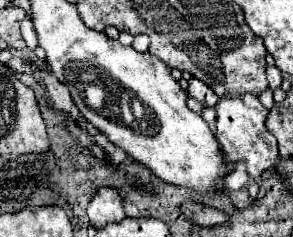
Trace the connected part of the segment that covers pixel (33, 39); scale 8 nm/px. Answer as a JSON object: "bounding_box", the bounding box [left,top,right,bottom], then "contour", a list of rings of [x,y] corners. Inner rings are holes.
{"bounding_box":[20,17,38,50],"contour":[[[26,17],[20,25],[20,31],[26,45],[31,49],[35,50],[38,46],[38,37],[33,27],[32,21]]]}

